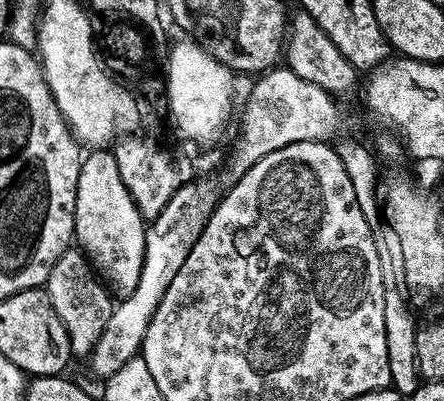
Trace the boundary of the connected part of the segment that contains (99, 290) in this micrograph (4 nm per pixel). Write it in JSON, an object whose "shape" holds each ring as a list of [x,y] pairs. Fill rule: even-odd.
{"shape":[[[66,250],[58,258],[56,265],[52,265],[52,273],[47,277],[44,289],[52,301],[52,309],[60,313],[60,321],[64,321],[64,329],[68,329],[71,356],[90,356],[116,306],[115,300],[110,300],[111,292],[96,274],[90,260],[81,250]]]}

